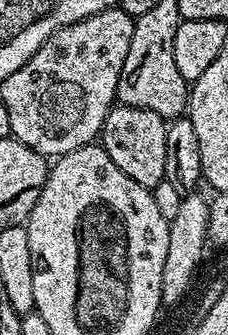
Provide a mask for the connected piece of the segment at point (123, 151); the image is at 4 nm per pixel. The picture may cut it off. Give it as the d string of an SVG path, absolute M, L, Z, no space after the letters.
M116 104L107 113L101 134L104 151L129 175L137 179L141 187L153 190L165 179L165 135L168 122L157 111L145 111L145 107L129 107Z

